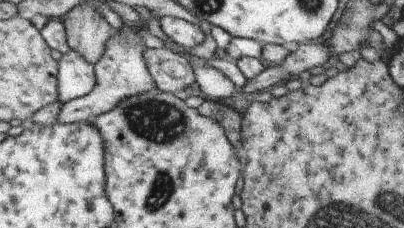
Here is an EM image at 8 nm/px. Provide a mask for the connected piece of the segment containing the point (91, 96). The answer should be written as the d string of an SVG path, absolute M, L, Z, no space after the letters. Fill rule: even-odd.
M123 26L117 31L113 31L106 43L106 48L102 50L102 56L93 66L95 85L92 90L87 95L62 104L60 112L56 114L56 122L62 122L62 124L92 122L99 114L112 110L114 105L118 104L122 98L130 98L130 96L150 92L154 89L152 77L148 74L143 63L143 50L143 44L140 44L140 36L132 26Z

